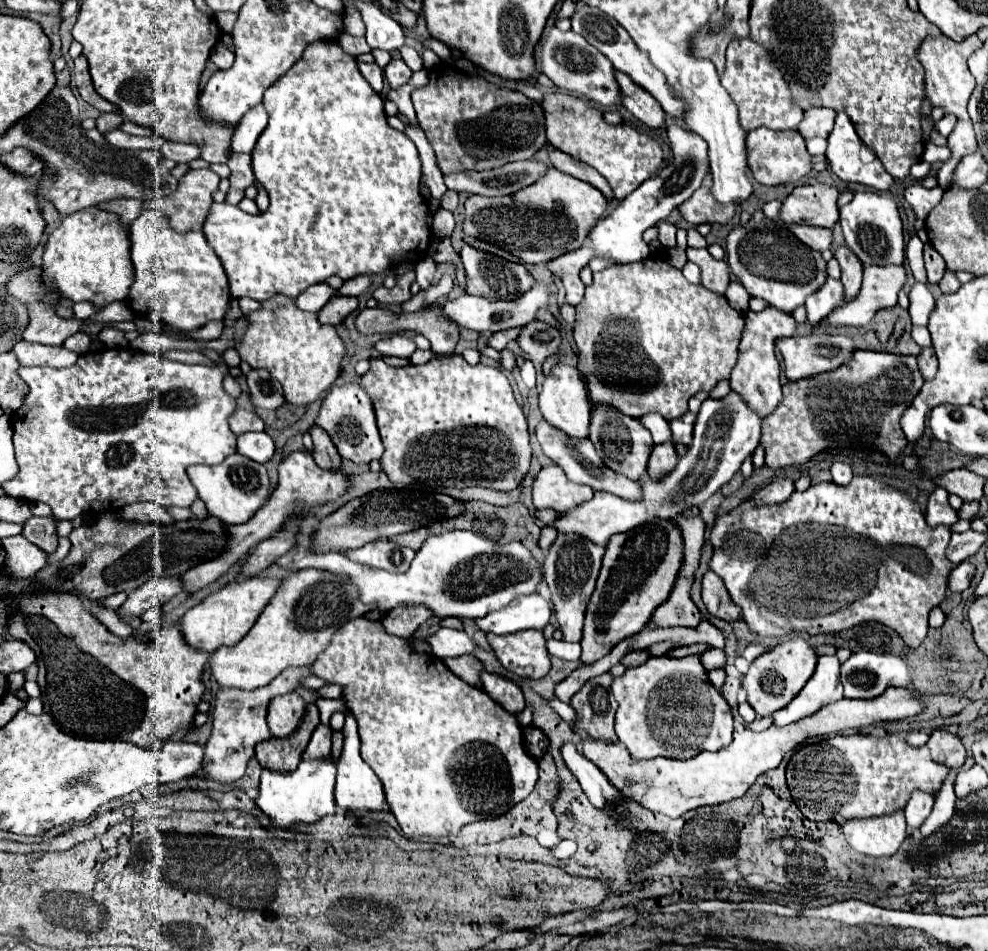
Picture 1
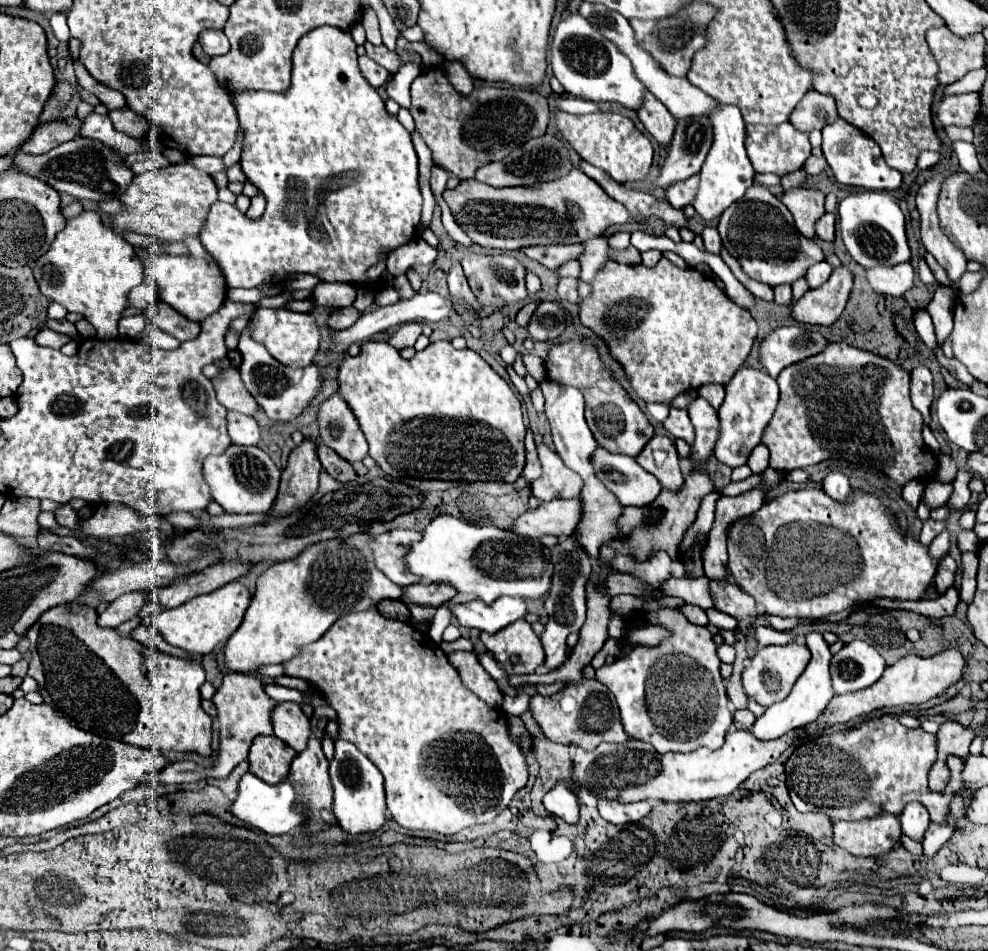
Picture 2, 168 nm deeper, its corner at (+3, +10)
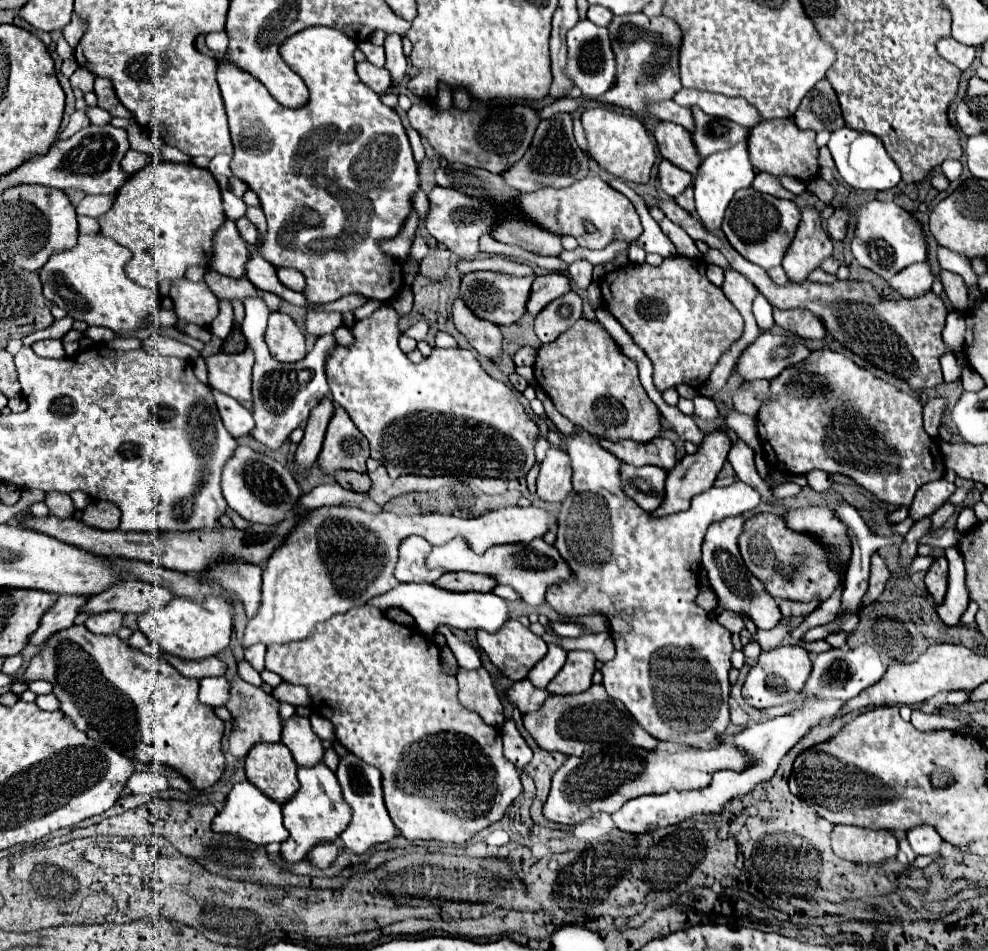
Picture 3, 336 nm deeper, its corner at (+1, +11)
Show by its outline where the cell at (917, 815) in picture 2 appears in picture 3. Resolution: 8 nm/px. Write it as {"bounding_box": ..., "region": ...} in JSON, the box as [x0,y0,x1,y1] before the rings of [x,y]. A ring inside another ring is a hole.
{"bounding_box":[907,824,941,856],"region":[[[923,824],[911,828],[907,832],[907,840],[915,854],[933,854],[935,856],[941,846],[941,836],[937,834],[937,830],[923,826]]]}

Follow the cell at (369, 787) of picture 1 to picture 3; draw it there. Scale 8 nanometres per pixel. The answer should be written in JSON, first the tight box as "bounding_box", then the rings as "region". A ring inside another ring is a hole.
{"bounding_box":[335,752,397,854],"region":[[[347,752],[345,756],[339,758],[339,766],[335,772],[341,790],[343,790],[343,798],[345,802],[351,806],[353,810],[353,818],[349,822],[349,826],[345,828],[345,832],[339,836],[341,844],[345,848],[349,848],[355,854],[363,854],[365,850],[369,850],[371,846],[379,844],[379,842],[389,842],[395,834],[397,828],[389,818],[389,812],[385,808],[383,802],[383,788],[381,788],[381,772],[375,766],[363,764],[363,760],[351,752]]]}

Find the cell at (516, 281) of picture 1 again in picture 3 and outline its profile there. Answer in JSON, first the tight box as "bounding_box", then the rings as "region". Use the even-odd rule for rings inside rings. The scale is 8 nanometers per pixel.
{"bounding_box":[459,272,533,326],"region":[[[471,272],[461,278],[459,294],[479,318],[485,318],[499,326],[503,324],[507,326],[517,322],[525,314],[525,304],[529,300],[531,284],[533,284],[533,278],[517,278],[517,276],[507,276],[501,272]]]}

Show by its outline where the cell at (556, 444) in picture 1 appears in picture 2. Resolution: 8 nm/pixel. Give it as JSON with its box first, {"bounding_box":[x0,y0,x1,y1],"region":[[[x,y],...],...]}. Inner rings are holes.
{"bounding_box":[593,447,661,507],"region":[[[599,447],[593,457],[597,477],[621,501],[621,505],[645,507],[655,501],[661,483],[655,475],[641,469],[629,455],[613,455]]]}

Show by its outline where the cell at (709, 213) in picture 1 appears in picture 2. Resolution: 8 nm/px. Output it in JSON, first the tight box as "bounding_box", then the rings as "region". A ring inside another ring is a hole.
{"bounding_box":[665,177,699,209],"region":[[[689,177],[685,181],[677,181],[665,189],[665,197],[675,209],[683,209],[683,205],[689,205],[695,199],[697,185],[699,185],[699,177]]]}

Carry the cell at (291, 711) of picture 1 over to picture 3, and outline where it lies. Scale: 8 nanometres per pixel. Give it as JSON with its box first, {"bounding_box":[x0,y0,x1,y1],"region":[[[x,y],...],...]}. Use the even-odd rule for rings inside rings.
{"bounding_box":[281,714,323,766],"region":[[[295,714],[283,722],[281,742],[291,750],[293,758],[299,766],[311,766],[323,758],[321,740],[311,730],[309,718],[303,718],[299,714]]]}

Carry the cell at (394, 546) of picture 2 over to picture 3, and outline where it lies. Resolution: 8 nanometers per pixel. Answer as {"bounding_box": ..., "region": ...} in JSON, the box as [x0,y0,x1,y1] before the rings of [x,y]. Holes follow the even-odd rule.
{"bounding_box":[395,536,445,582],"region":[[[407,536],[399,546],[399,560],[395,564],[395,578],[399,582],[435,582],[445,570],[429,570],[425,558],[431,544],[421,536]]]}

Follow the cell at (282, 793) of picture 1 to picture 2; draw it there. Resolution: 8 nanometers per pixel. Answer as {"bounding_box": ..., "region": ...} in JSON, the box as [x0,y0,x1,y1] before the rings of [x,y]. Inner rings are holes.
{"bounding_box":[231,773,303,835],"region":[[[245,773],[239,781],[239,795],[231,805],[231,815],[245,821],[247,825],[267,833],[267,835],[287,835],[295,827],[301,825],[303,815],[295,809],[295,789],[289,779],[285,779],[279,785],[267,785],[253,773]]]}

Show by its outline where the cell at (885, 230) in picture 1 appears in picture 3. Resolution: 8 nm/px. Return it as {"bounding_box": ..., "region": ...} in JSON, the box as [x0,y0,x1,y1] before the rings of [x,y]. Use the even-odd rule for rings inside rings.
{"bounding_box":[851,200,925,280],"region":[[[869,200],[857,206],[855,220],[857,220],[857,226],[851,240],[853,256],[861,266],[873,270],[881,278],[889,280],[901,268],[907,268],[915,262],[925,260],[925,240],[921,234],[921,224],[895,202]]]}

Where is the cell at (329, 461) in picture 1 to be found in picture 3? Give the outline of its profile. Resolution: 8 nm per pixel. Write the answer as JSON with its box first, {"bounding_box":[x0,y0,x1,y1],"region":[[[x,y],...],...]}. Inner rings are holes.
{"bounding_box":[335,472,371,492],"region":[[[335,472],[335,482],[341,484],[343,488],[347,490],[353,490],[353,492],[367,492],[369,486],[371,486],[371,480],[367,474],[359,474],[359,472]]]}

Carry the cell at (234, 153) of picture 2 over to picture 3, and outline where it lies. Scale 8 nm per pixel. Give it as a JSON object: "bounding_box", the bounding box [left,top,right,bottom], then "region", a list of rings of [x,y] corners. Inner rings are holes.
{"bounding_box":[209,154,233,178],"region":[[[219,154],[217,158],[211,160],[209,170],[211,170],[213,174],[223,174],[223,176],[229,178],[229,176],[233,174],[233,172],[231,172],[231,156],[227,156],[227,154]]]}

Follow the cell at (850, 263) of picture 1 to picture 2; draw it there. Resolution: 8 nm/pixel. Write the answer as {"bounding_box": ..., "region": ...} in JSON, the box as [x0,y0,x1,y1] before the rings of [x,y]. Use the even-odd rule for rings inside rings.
{"bounding_box":[791,265,853,327],"region":[[[841,265],[831,273],[827,283],[823,283],[819,289],[809,289],[799,301],[793,301],[791,317],[805,325],[829,327],[843,313],[851,287],[853,287],[853,277]]]}

